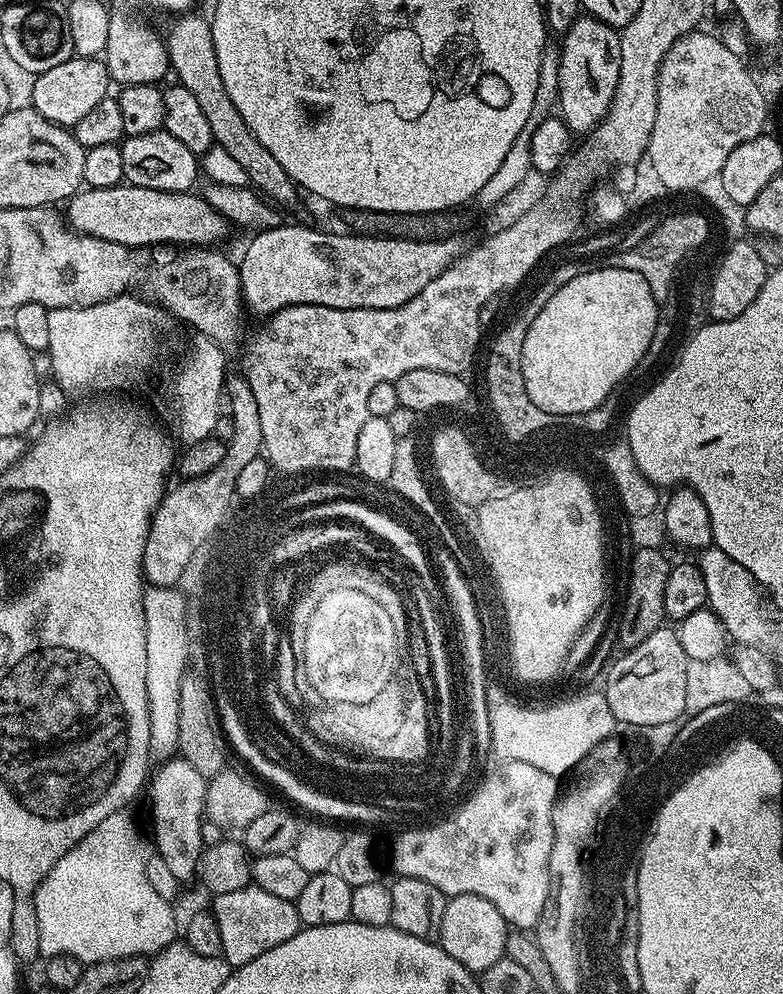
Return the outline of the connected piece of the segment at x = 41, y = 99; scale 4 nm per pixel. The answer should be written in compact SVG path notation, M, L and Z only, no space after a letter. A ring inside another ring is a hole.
M72 55L60 66L35 77L31 107L50 122L74 126L82 122L82 118L86 118L86 114L90 114L90 110L94 110L94 106L98 106L104 96L109 95L108 84L110 85L110 77L103 59Z

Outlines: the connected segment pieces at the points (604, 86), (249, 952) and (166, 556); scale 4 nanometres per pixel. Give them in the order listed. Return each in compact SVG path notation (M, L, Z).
M581 14L563 33L562 40L564 45L558 48L558 112L573 134L591 133L599 128L600 121L612 105L612 99L616 97L622 66L620 33L609 24Z
M255 886L230 890L230 894L216 896L212 901L210 911L218 922L218 934L222 936L222 955L233 969L242 967L246 962L258 958L258 954L266 954L266 950L294 938L294 934L302 927L293 901L266 894L266 890Z
M247 375L224 377L223 395L232 403L230 415L234 434L226 442L225 457L208 473L192 479L181 479L177 488L169 487L166 492L168 500L160 508L154 525L151 540L148 542L147 565L142 569L147 583L152 586L167 584L180 576L184 560L192 556L192 548L204 540L208 528L220 528L222 516L233 507L236 479L246 466L246 462L257 459L262 452L262 428L258 426L258 402L254 402L254 390L250 390Z

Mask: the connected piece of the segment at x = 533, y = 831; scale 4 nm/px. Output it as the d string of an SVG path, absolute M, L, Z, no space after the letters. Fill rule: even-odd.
M506 760L497 763L497 768L477 786L472 797L467 798L464 812L455 816L451 823L432 830L428 826L404 832L392 848L392 864L397 877L422 878L430 886L438 886L445 896L474 894L494 902L498 914L516 930L532 930L539 925L540 915L550 902L554 892L554 877L551 872L549 837L552 815L558 799L557 777L538 770L526 762Z

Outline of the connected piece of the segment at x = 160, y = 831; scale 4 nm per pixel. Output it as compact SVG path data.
M168 758L161 764L164 765L157 772L155 769L151 773L146 784L148 816L152 819L152 836L150 832L150 840L151 843L152 840L156 843L155 855L160 856L162 862L166 862L166 866L170 866L170 871L174 873L174 878L178 878L181 882L188 882L188 880L192 879L195 881L198 876L200 856L203 855L206 849L206 843L202 838L202 828L206 821L204 799L208 789L208 780L202 774L198 774L198 770L194 770L194 766L190 766L190 762L183 758Z

